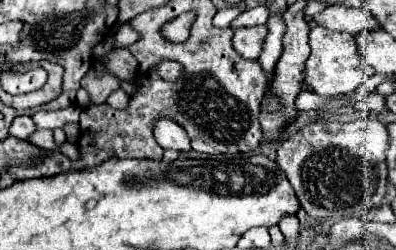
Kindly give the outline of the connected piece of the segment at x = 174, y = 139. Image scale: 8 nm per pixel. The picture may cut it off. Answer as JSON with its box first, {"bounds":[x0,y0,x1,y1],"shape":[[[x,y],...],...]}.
{"bounds":[156,119,192,153],"shape":[[[160,119],[160,123],[156,123],[156,141],[164,149],[176,149],[180,153],[192,149],[188,135],[184,135],[184,129],[178,123],[168,123],[168,119]]]}

